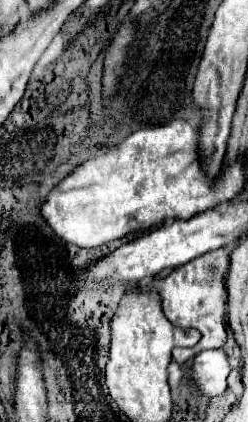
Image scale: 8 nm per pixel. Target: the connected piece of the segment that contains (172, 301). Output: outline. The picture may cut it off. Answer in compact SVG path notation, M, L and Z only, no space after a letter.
M221 247L217 251L205 253L193 261L189 261L187 265L181 265L177 269L173 269L167 277L163 279L153 279L147 285L139 285L141 293L159 293L161 299L161 307L165 311L165 317L177 325L177 327L195 327L201 331L201 341L191 347L191 349L175 349L173 351L173 359L183 365L189 359L193 359L199 351L203 349L225 349L227 345L227 325L229 325L229 317L227 317L227 287L225 287L225 273L229 269L231 261L227 255L227 249Z

